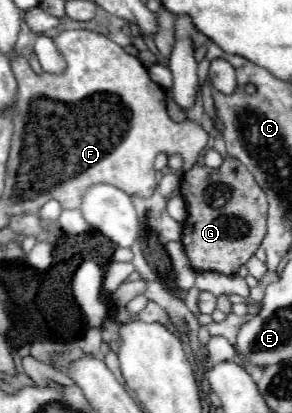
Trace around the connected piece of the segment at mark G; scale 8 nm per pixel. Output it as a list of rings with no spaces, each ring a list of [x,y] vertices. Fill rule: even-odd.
[[[227,156],[219,168],[195,164],[183,174],[181,196],[189,206],[181,242],[191,268],[235,276],[255,254],[267,232],[267,198],[253,174],[233,156]]]

